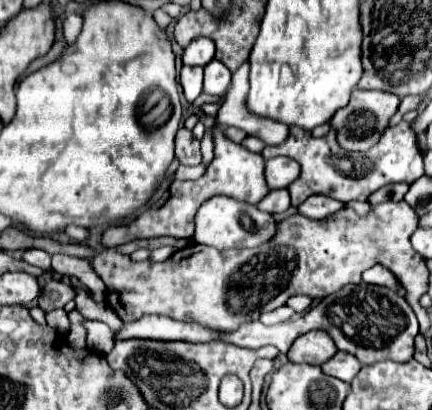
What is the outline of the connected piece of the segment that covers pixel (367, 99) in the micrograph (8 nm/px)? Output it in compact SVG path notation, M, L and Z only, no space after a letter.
M354 90L348 106L338 110L334 114L334 120L330 120L330 126L336 130L336 140L340 148L348 152L364 152L370 150L372 144L378 142L382 132L388 128L390 118L396 114L400 104L400 98L396 94L382 94L382 92L364 92L364 90Z

